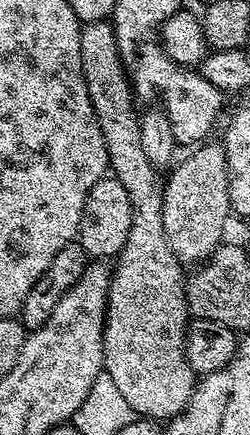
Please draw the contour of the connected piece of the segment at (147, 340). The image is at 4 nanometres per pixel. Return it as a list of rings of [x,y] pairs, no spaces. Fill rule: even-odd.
[[[110,20],[89,21],[80,28],[81,71],[85,87],[89,91],[89,103],[93,103],[93,115],[101,126],[105,139],[107,160],[113,176],[125,187],[127,201],[131,204],[131,222],[125,247],[113,265],[111,286],[107,292],[107,314],[103,328],[103,372],[113,379],[114,386],[121,391],[122,398],[143,419],[170,419],[181,413],[195,394],[197,375],[187,361],[187,286],[185,266],[173,255],[169,239],[165,239],[163,222],[163,186],[160,170],[149,163],[145,147],[141,147],[140,110],[135,110],[136,90],[133,81],[127,78],[125,58],[117,47],[115,26]]]

